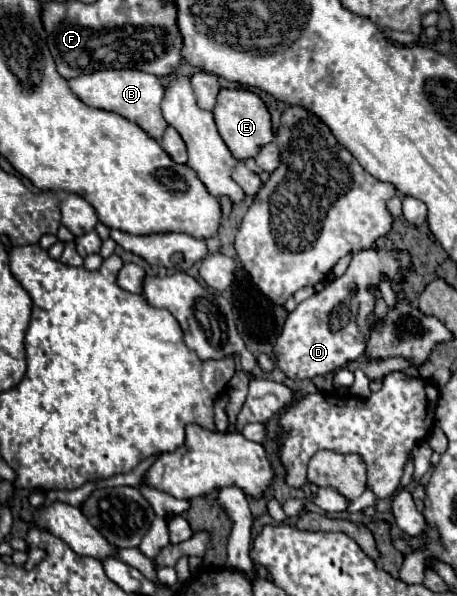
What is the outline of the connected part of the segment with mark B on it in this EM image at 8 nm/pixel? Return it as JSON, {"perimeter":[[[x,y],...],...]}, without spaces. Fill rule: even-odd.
{"perimeter":[[[106,69],[106,71],[96,71],[96,73],[90,73],[90,75],[70,79],[68,83],[70,83],[72,93],[80,101],[84,101],[86,105],[96,107],[96,109],[114,111],[114,113],[126,117],[128,121],[140,125],[156,141],[160,141],[160,137],[164,135],[164,129],[168,127],[168,123],[164,121],[162,111],[160,111],[160,103],[164,99],[166,89],[156,75],[136,71],[136,69],[122,69],[122,71]]]}

